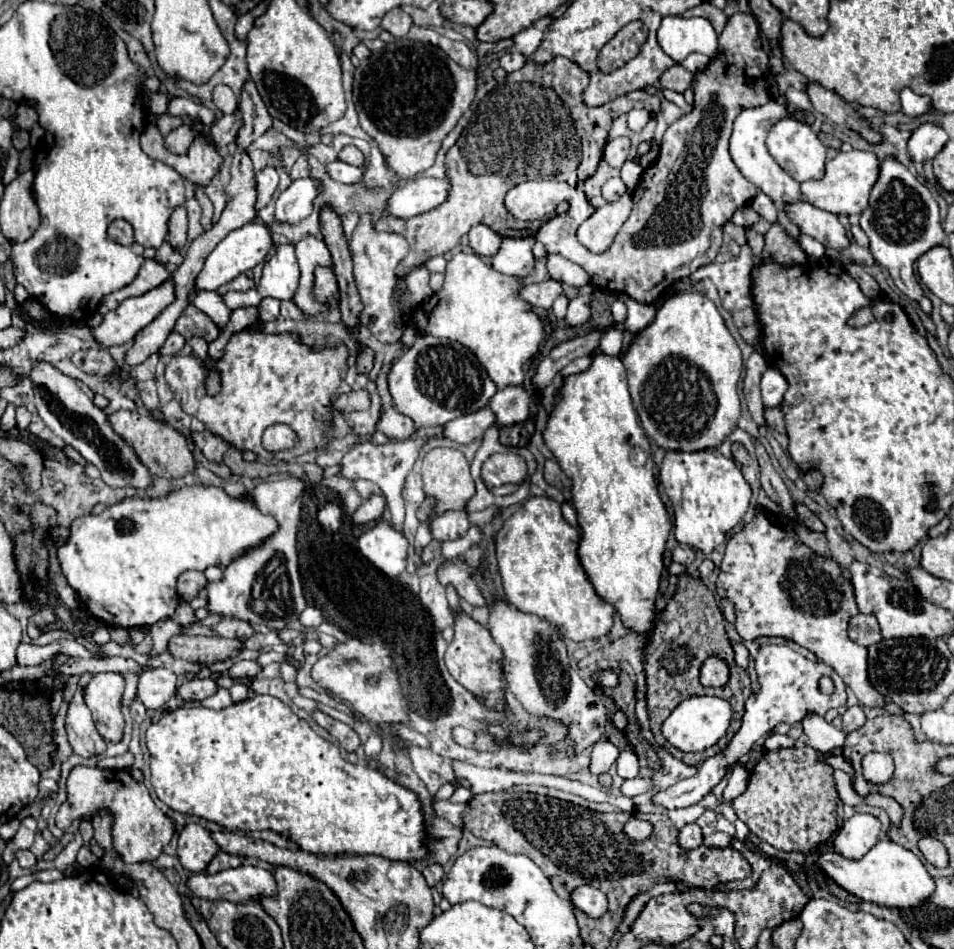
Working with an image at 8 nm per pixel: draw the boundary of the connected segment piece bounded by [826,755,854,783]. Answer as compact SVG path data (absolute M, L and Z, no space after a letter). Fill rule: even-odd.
M830 755L830 757L826 757L826 761L828 761L834 769L846 771L846 773L852 777L852 783L854 783L854 767L852 767L844 757L834 757L834 755Z

